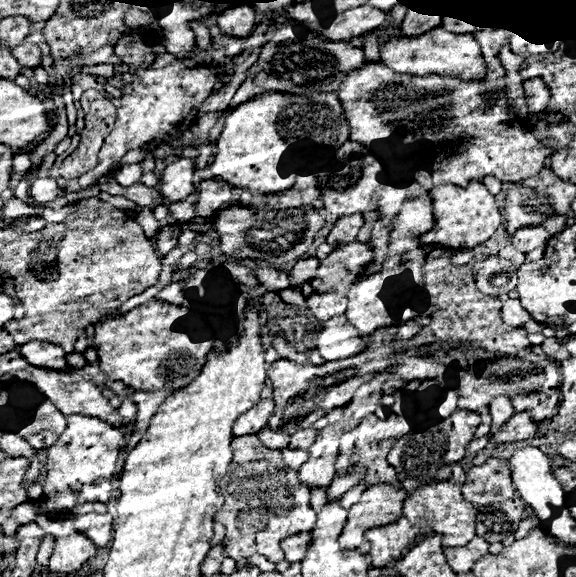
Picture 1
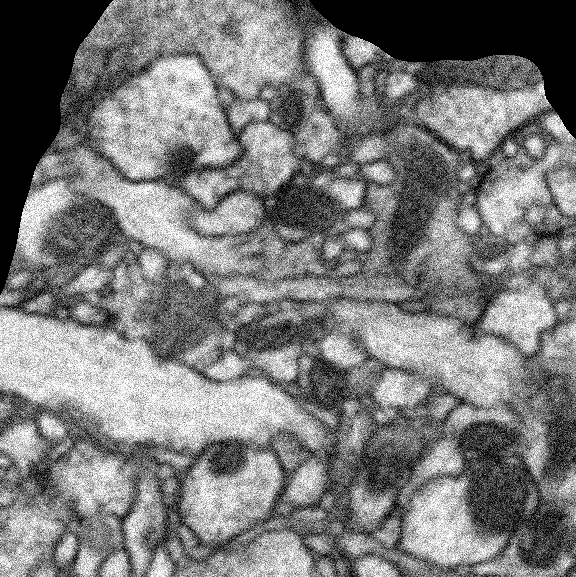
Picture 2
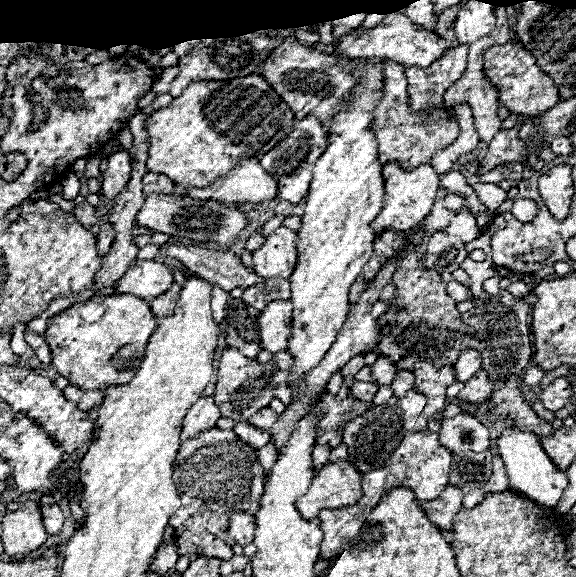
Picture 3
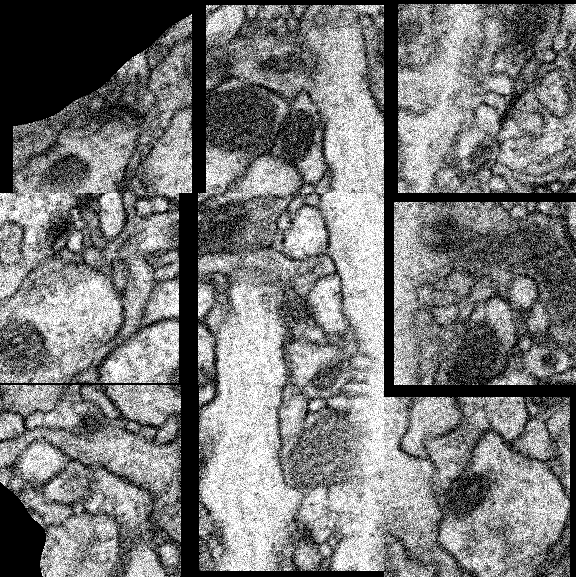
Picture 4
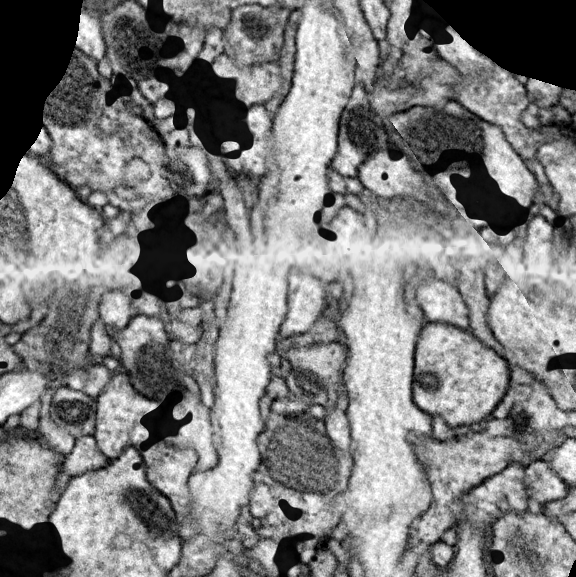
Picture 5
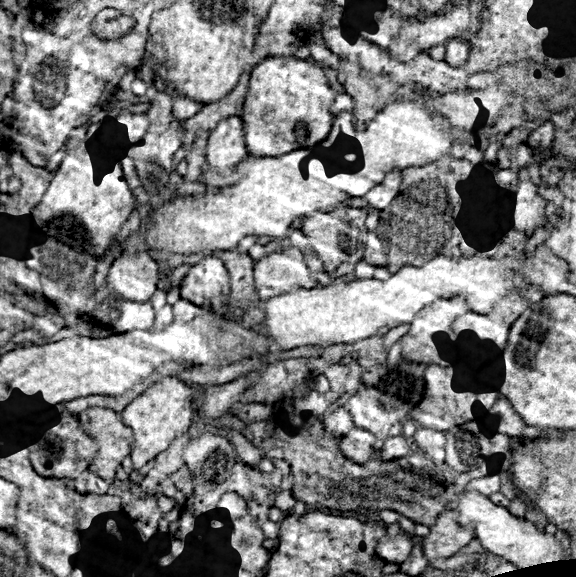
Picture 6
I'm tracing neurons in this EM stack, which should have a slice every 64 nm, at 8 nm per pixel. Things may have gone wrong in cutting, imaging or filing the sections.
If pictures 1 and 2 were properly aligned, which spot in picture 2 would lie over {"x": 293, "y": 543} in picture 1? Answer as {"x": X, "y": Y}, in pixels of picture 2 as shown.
{"x": 153, "y": 262}

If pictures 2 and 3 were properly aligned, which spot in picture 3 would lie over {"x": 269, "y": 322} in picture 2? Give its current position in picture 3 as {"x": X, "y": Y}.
{"x": 262, "y": 402}

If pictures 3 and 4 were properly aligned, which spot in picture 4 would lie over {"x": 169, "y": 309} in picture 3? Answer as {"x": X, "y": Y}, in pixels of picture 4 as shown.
{"x": 225, "y": 322}

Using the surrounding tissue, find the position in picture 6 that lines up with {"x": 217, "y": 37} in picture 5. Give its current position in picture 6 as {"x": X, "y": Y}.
{"x": 74, "y": 482}

